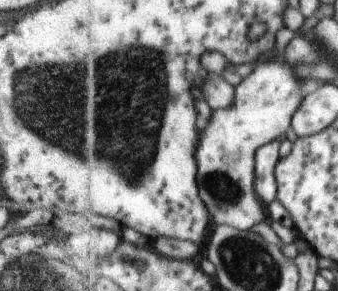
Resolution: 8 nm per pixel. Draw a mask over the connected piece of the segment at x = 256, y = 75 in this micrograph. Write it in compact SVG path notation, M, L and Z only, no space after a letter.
M286 26L275 36L277 55L258 64L254 71L235 87L235 102L231 108L212 112L207 130L203 130L203 144L197 148L197 183L201 199L209 206L217 225L228 225L249 231L261 222L269 221L269 212L256 192L256 154L269 142L292 130L292 119L300 110L307 91L305 82L297 76L295 66L287 64L285 50L296 32Z

